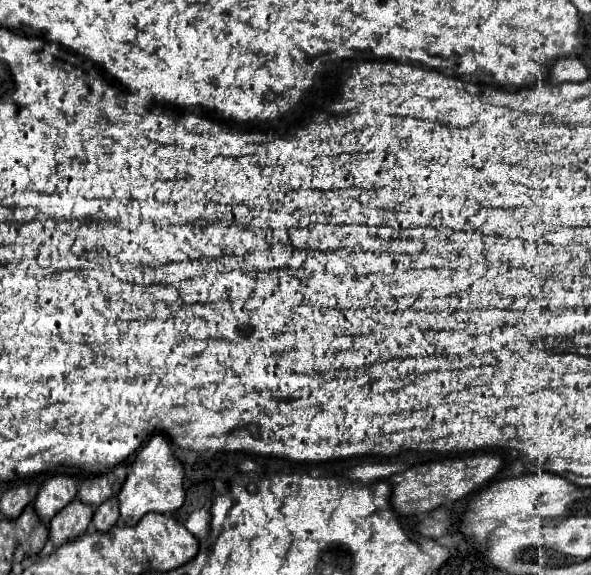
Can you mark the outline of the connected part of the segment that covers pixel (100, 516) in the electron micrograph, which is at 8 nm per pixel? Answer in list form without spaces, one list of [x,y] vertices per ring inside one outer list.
[[[117,498],[107,500],[99,508],[95,508],[93,526],[95,526],[97,532],[109,532],[117,524],[117,520],[119,520],[119,502],[117,502]]]

